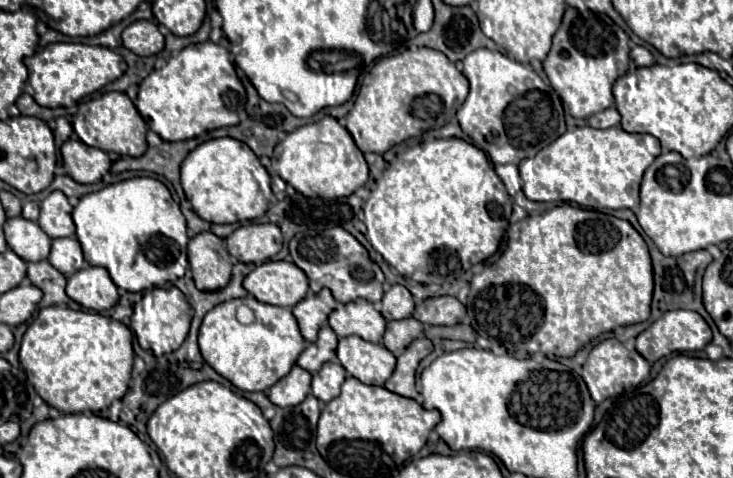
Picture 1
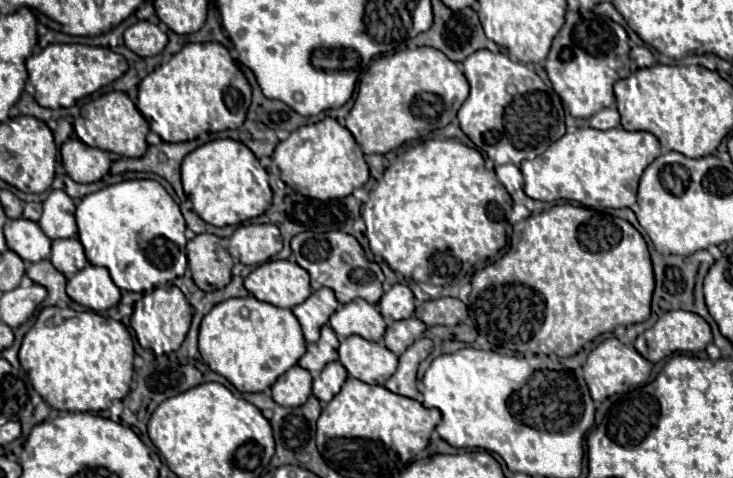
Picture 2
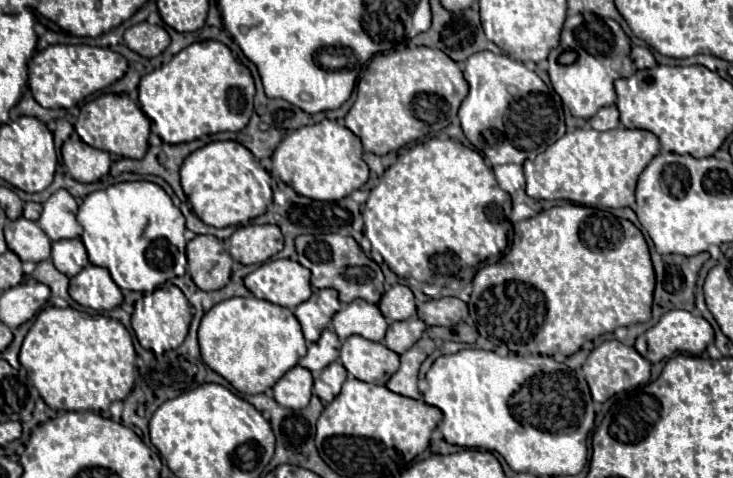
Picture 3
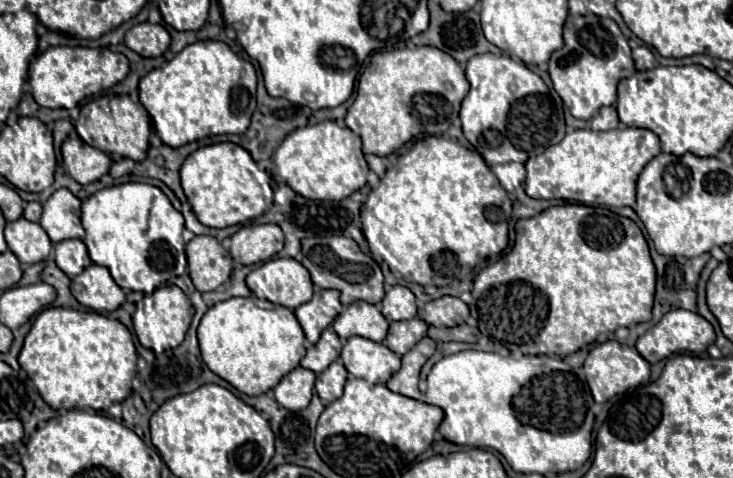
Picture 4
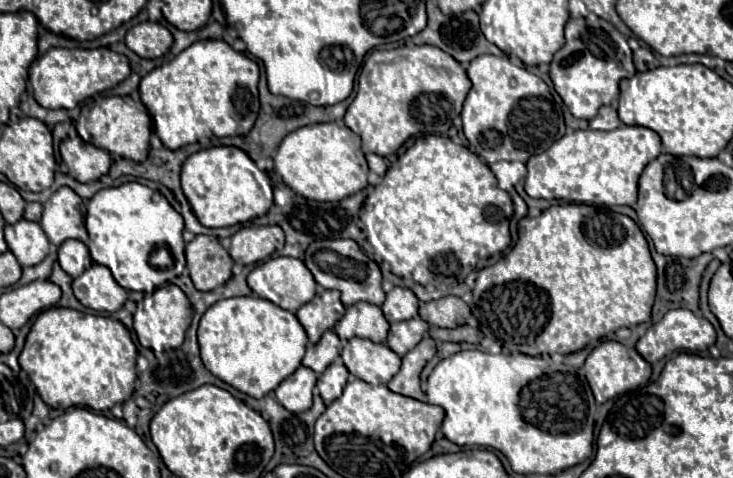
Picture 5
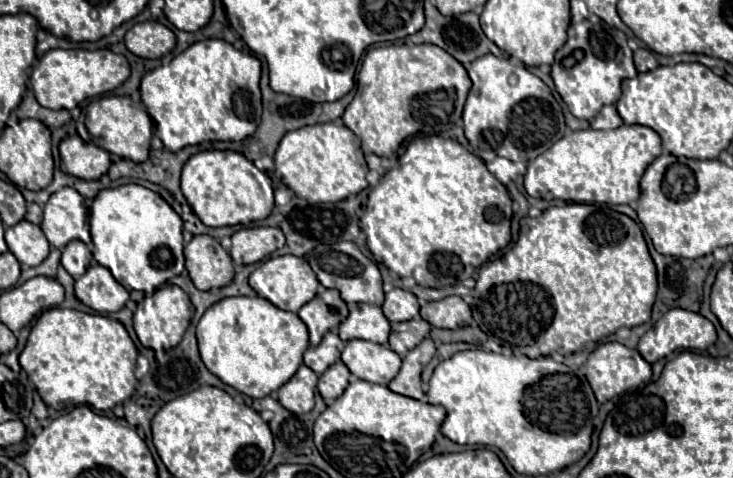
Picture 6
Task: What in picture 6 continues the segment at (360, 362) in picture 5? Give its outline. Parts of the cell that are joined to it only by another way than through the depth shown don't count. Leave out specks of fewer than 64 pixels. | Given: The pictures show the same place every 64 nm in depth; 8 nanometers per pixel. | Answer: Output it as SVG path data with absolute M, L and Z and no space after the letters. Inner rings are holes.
M350 340L342 350L342 362L350 372L372 384L388 384L402 366L400 356L384 344L368 340Z

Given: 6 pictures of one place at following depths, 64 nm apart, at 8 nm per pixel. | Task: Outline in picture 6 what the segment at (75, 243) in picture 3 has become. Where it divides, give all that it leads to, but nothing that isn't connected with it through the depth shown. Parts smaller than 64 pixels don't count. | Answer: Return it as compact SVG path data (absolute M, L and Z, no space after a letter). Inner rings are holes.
M72 240L62 248L62 266L66 268L66 272L70 272L70 276L80 278L90 266L90 262L92 262L90 250L80 240Z

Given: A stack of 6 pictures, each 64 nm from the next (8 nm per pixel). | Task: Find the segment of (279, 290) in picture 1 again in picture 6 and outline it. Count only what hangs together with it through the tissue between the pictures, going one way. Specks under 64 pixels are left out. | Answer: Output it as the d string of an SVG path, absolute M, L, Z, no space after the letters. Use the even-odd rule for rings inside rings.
M276 256L276 258L262 262L250 274L250 286L256 290L258 296L270 300L274 306L278 306L282 310L298 312L298 308L302 308L302 304L310 302L316 296L318 280L306 260L302 260L298 256Z

